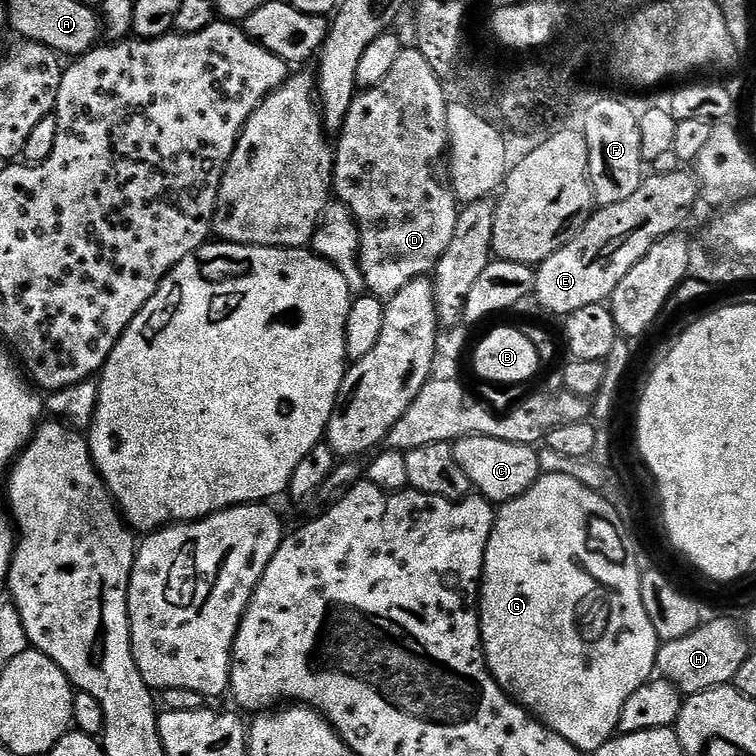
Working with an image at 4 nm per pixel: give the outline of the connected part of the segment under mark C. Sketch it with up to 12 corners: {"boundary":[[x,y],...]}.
{"boundary":[[461,436],[456,456],[493,505],[540,479],[539,451]]}

